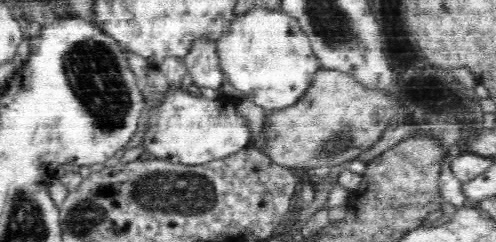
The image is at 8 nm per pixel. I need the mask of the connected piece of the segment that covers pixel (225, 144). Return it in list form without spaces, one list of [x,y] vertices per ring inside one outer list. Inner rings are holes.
[[[176,90],[169,91],[164,102],[158,106],[157,113],[152,118],[151,128],[147,131],[142,146],[156,157],[171,160],[180,164],[202,164],[211,160],[223,159],[236,154],[239,150],[252,145],[253,131],[249,121],[238,110],[237,105],[224,97],[208,100],[198,93],[190,94]]]

